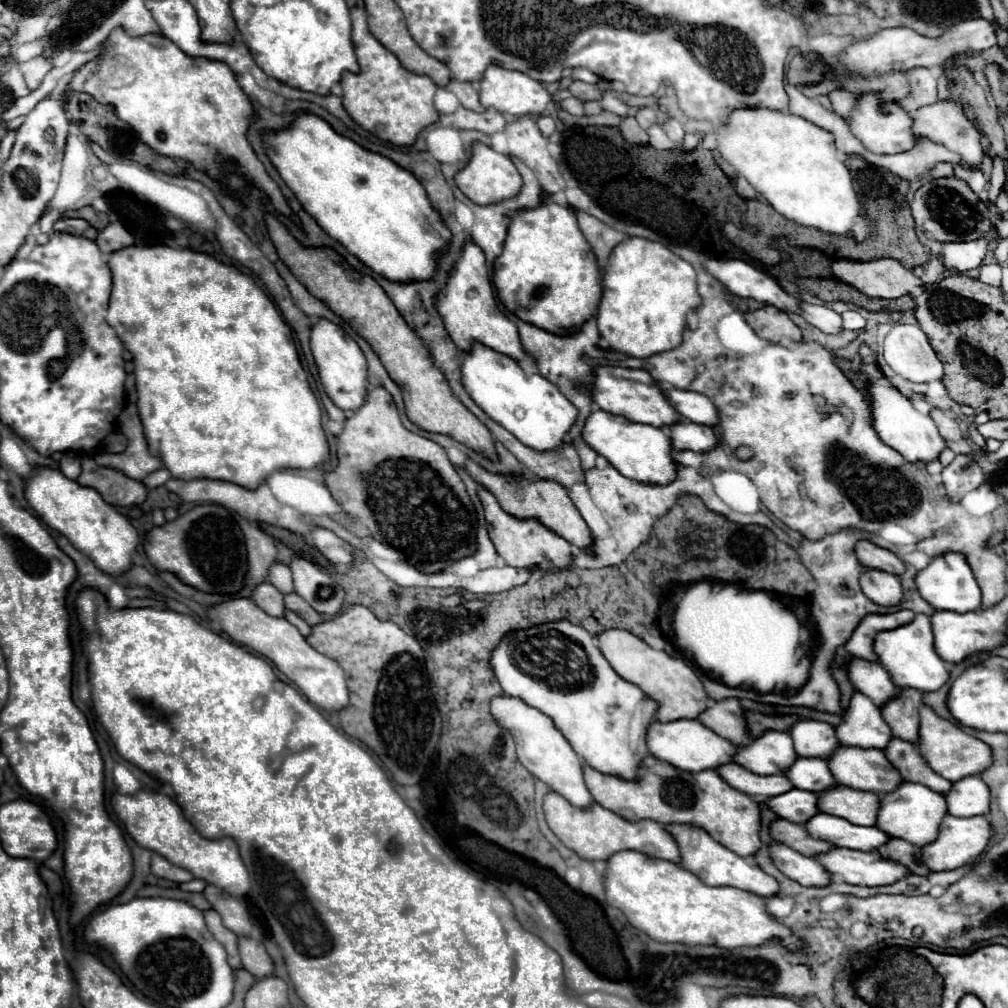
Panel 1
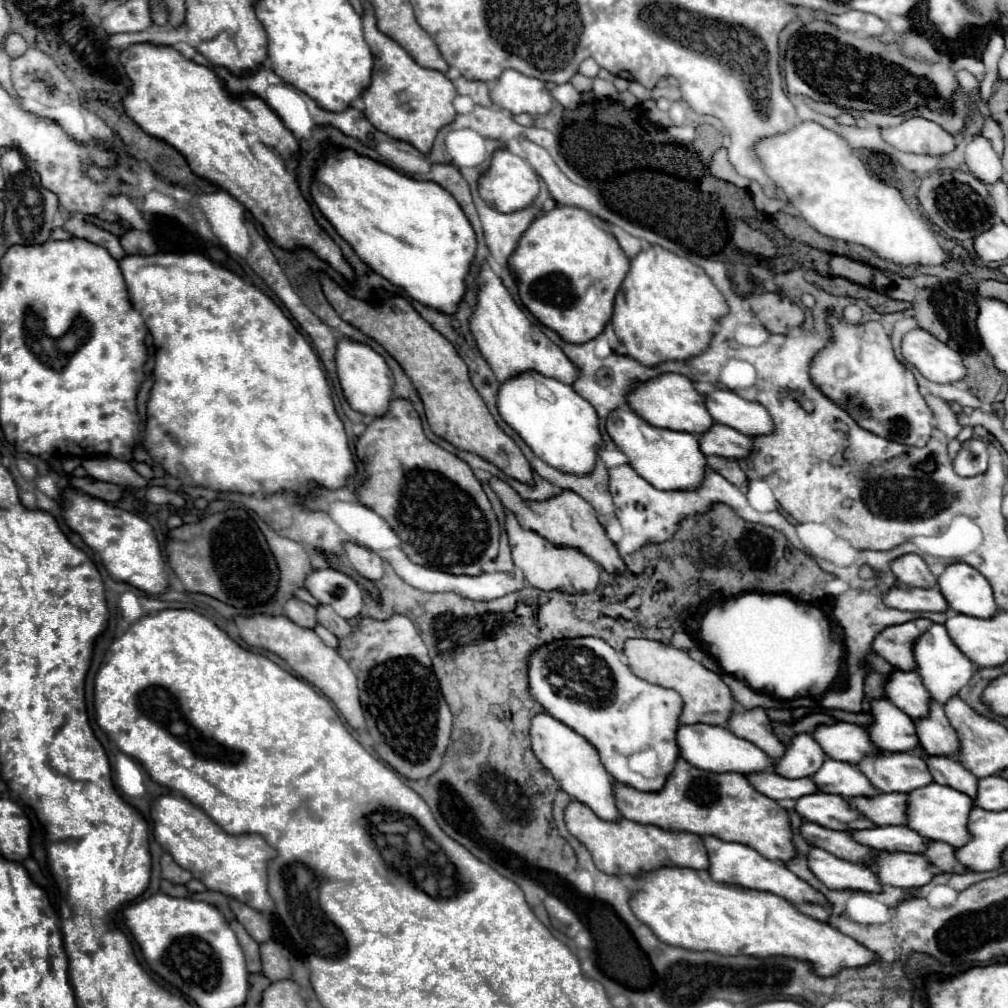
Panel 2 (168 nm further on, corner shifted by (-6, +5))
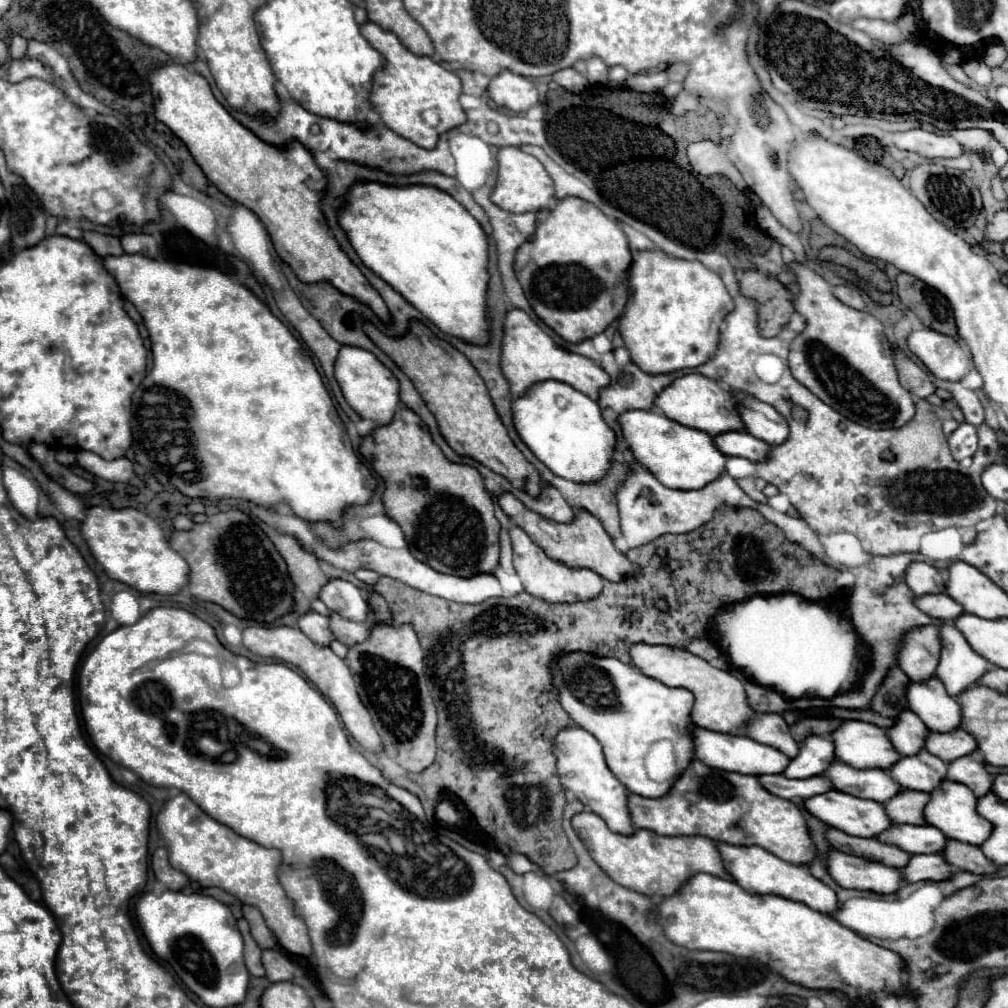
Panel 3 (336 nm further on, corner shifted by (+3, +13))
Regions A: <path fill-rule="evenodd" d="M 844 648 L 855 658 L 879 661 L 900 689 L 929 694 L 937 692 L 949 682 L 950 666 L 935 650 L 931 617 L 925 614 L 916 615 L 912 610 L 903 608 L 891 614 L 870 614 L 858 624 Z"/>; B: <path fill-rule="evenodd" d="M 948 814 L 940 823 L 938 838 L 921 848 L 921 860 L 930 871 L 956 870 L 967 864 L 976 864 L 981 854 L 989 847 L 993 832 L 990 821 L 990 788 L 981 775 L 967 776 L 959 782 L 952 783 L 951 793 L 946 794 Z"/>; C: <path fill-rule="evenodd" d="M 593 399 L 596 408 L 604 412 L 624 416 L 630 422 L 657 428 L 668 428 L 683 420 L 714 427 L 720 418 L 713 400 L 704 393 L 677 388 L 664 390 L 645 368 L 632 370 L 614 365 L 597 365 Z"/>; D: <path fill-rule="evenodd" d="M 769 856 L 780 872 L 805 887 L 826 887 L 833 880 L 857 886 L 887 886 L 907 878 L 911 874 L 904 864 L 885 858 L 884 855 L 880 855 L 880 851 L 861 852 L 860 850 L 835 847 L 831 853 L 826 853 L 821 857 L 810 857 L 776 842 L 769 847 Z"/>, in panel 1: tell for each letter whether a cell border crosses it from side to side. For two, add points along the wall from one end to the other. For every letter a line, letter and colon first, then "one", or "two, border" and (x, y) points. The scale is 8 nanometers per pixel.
A: two, border (917, 615), (905, 625), (881, 631), (874, 638), (873, 649), (878, 660)
B: two, border (948, 813), (958, 816), (978, 814), (989, 816)
C: two, border (664, 390), (669, 403), (684, 419)
D: two, border (816, 857), (815, 859), (834, 879)

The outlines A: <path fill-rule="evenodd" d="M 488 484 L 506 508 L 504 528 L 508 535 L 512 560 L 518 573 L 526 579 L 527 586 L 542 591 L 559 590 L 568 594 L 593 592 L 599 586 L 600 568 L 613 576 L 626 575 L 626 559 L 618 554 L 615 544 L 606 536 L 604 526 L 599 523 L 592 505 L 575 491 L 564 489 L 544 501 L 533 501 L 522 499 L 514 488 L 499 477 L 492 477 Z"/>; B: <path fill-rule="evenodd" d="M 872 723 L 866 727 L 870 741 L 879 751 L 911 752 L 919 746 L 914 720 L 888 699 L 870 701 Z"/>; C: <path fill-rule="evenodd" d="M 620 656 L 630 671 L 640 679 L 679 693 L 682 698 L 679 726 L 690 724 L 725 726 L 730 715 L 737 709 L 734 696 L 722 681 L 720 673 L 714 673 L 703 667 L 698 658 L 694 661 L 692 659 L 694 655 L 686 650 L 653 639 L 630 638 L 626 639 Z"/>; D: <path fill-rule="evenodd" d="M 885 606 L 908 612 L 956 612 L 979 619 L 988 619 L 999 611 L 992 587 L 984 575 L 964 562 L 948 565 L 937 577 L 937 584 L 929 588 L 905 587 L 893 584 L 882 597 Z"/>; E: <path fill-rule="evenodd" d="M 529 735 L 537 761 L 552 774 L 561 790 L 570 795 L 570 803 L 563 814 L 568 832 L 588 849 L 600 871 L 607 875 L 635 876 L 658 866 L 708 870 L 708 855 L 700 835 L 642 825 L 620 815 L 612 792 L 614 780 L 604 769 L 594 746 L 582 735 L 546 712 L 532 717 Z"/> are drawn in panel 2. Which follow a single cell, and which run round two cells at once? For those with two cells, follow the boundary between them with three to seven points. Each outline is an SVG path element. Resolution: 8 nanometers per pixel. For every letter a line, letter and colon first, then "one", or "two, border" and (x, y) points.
A: two, border (506, 510), (524, 528), (535, 530), (559, 546), (579, 548), (600, 567)
B: one
C: one
D: two, border (937, 584), (939, 592), (945, 599), (949, 610)
E: two, border (571, 799), (575, 798), (583, 802), (603, 820), (613, 820), (621, 816)

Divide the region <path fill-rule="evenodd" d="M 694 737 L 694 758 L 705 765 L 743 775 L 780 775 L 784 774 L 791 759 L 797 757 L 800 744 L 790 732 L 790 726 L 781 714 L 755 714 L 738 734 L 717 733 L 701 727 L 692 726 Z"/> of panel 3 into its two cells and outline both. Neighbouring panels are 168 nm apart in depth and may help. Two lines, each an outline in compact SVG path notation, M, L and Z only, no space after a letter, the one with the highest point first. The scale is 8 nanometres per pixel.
M755 714L740 731L757 743L769 745L785 753L786 757L797 757L800 744L790 732L790 726L781 714Z
M694 725L691 730L695 742L694 758L713 769L754 776L780 775L784 774L786 766L791 762L791 759L779 749L757 743L741 732L738 734L717 733Z

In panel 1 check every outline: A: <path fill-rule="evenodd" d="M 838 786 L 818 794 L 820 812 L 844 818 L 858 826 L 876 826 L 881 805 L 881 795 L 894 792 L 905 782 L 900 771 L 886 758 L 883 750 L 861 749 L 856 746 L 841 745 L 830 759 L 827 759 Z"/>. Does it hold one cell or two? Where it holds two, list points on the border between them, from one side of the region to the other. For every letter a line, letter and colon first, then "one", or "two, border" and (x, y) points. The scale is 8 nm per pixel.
A: two, border (838, 785), (874, 791), (880, 795)

